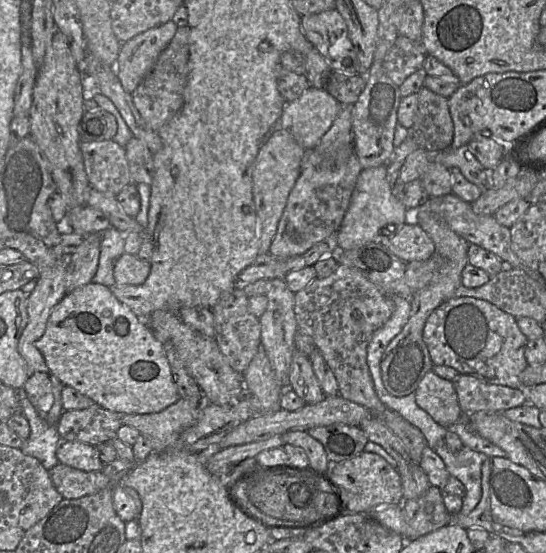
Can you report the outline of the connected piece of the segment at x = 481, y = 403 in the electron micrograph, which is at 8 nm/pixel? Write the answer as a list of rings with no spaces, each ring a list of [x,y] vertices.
[[[458,374],[452,383],[463,414],[502,413],[527,403],[520,389],[485,383],[471,375]]]

